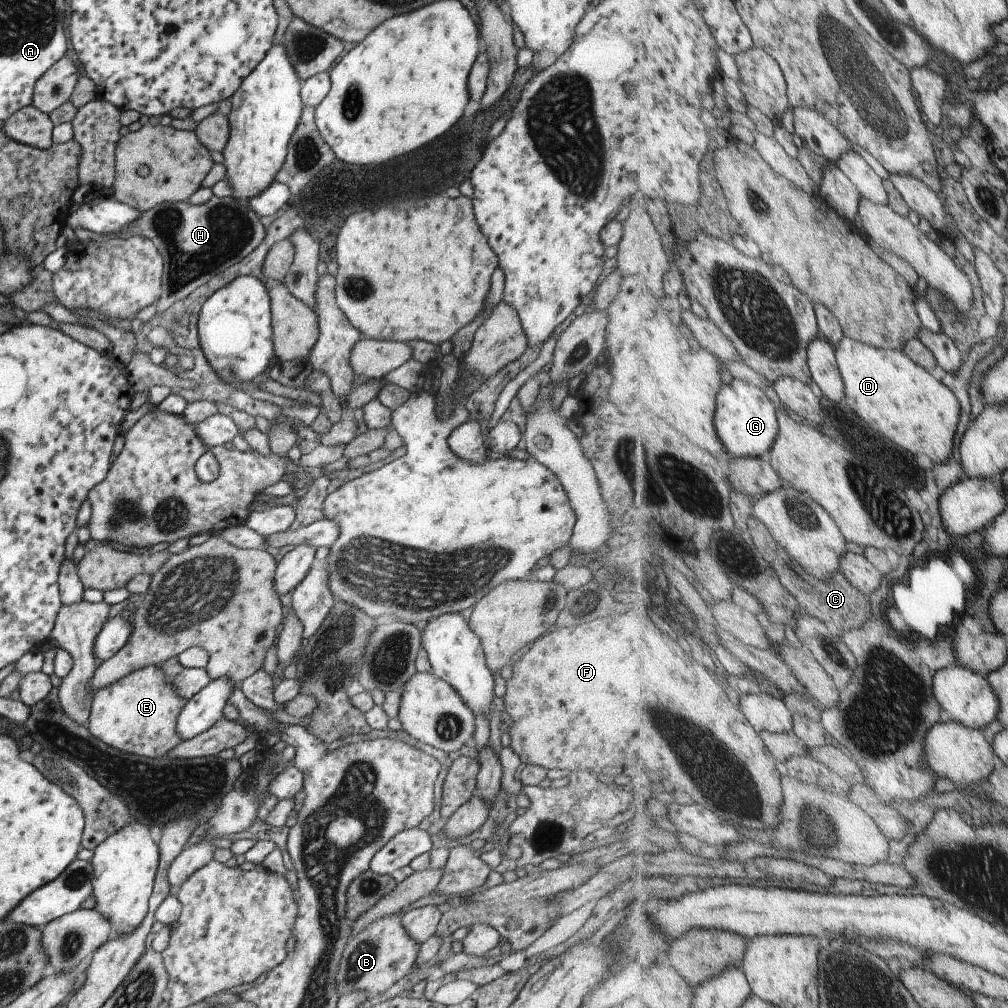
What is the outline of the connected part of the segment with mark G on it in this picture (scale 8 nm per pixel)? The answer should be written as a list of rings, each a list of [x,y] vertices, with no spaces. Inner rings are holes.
[[[733,377],[730,386],[725,386],[718,394],[718,408],[715,417],[716,429],[725,445],[731,462],[736,458],[767,458],[777,440],[780,424],[778,410],[767,398],[764,386],[758,386],[749,380]]]

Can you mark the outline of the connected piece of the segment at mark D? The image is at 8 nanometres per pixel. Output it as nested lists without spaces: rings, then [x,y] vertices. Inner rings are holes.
[[[847,336],[835,347],[851,410],[913,455],[926,454],[933,463],[944,463],[951,458],[962,406],[939,378],[907,356],[903,349],[877,348]]]

